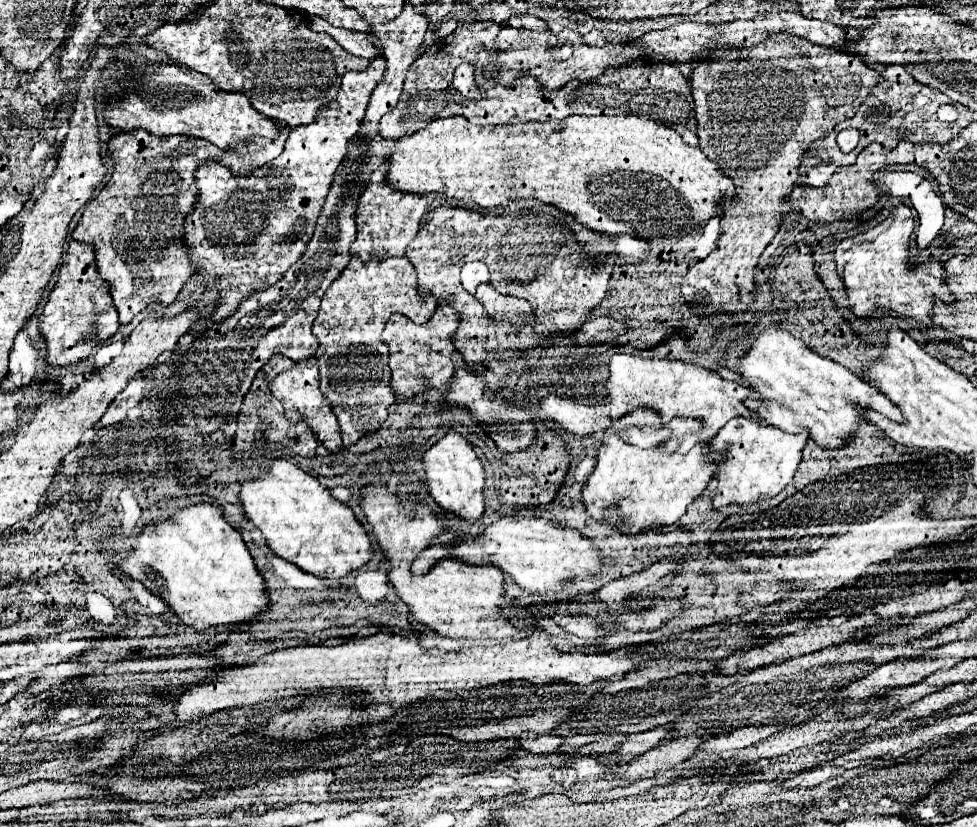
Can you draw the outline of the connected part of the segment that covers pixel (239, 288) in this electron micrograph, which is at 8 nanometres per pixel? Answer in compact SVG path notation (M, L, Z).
M380 54L368 70L348 72L338 96L320 112L318 120L290 132L284 152L258 168L254 176L234 176L218 162L202 164L196 170L200 200L186 218L186 244L204 284L220 292L220 302L212 312L216 322L226 320L244 296L276 284L306 252L334 172L348 154L348 144L366 116L370 96L382 82L386 64L386 56Z

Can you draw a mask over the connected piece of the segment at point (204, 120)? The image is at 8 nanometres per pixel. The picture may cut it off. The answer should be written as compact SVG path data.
M152 66L142 68L142 78L130 84L124 100L120 104L110 104L104 110L104 118L110 126L130 132L134 128L144 128L154 136L194 136L204 138L226 152L234 152L236 144L250 142L256 136L276 140L288 128L278 120L272 120L250 106L250 100L242 92L216 90L210 78L188 70L184 66Z

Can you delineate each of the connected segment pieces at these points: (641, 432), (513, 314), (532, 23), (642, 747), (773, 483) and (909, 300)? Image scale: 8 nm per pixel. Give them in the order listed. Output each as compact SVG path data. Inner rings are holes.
M649 426L632 427L626 432L620 432L621 438L632 445L642 446L642 448L648 448L648 446L658 446L662 444L670 432L666 430L656 430Z
M480 284L476 288L474 298L486 308L486 312L494 318L494 322L516 324L518 328L524 326L526 322L534 322L532 306L526 300L516 296L502 296L494 292L494 288L488 284Z
M516 16L516 20L508 20L506 22L508 26L514 26L514 28L526 28L526 30L544 30L546 28L546 22L542 18L536 18L536 16Z
M670 724L652 728L652 730L640 732L640 734L630 734L622 742L622 746L614 752L614 762L630 762L630 760L642 756L644 752L660 746L668 734L670 734Z
M736 416L734 420L730 420L728 426L730 428L722 428L710 444L712 450L722 450L724 454L724 462L716 472L718 492L714 496L714 508L770 498L792 482L792 476L802 462L802 450L808 442L806 430L800 434L784 434L776 426L764 424L758 418L744 416Z
M898 204L878 226L868 232L860 232L852 238L846 238L836 246L836 270L846 286L848 304L856 316L868 316L874 308L884 306L888 310L894 310L898 316L910 316L924 326L930 326L932 322L928 312L932 310L932 298L937 297L946 304L954 301L944 282L944 268L936 258L930 256L930 260L912 264L912 232L912 210L906 204Z

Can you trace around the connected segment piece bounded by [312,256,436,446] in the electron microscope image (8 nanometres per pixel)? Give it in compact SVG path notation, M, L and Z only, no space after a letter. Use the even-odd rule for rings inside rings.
M406 256L370 262L352 258L324 292L312 324L312 332L320 342L314 356L320 366L320 390L338 418L344 446L378 430L388 418L388 406L396 400L390 388L388 348L380 340L388 316L400 312L414 324L424 324L434 310L436 300L432 296L420 298L416 294L416 270ZM382 406L384 412L378 412Z

